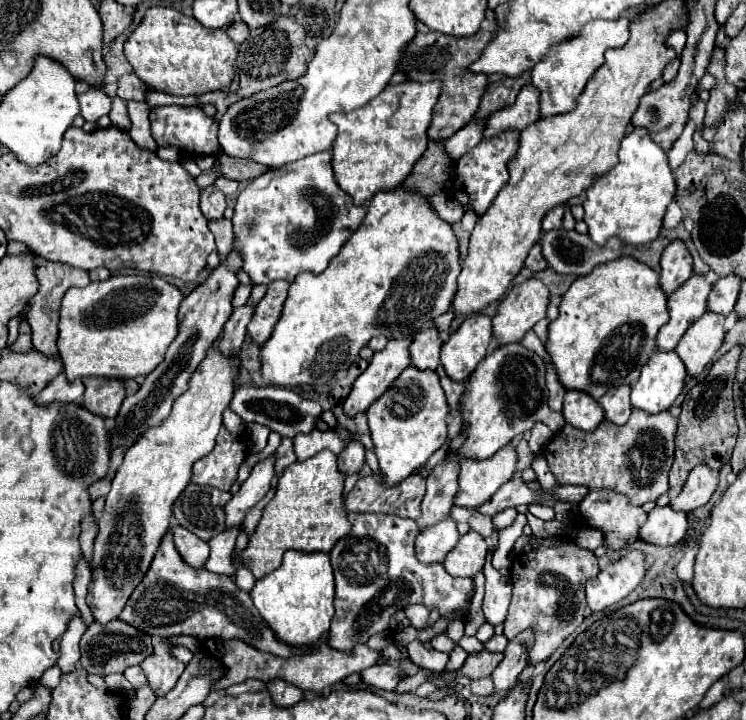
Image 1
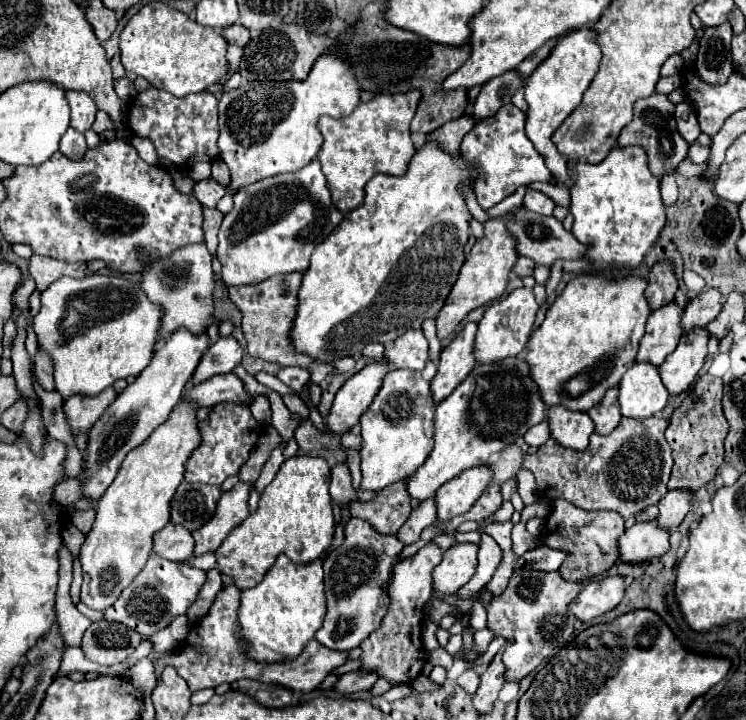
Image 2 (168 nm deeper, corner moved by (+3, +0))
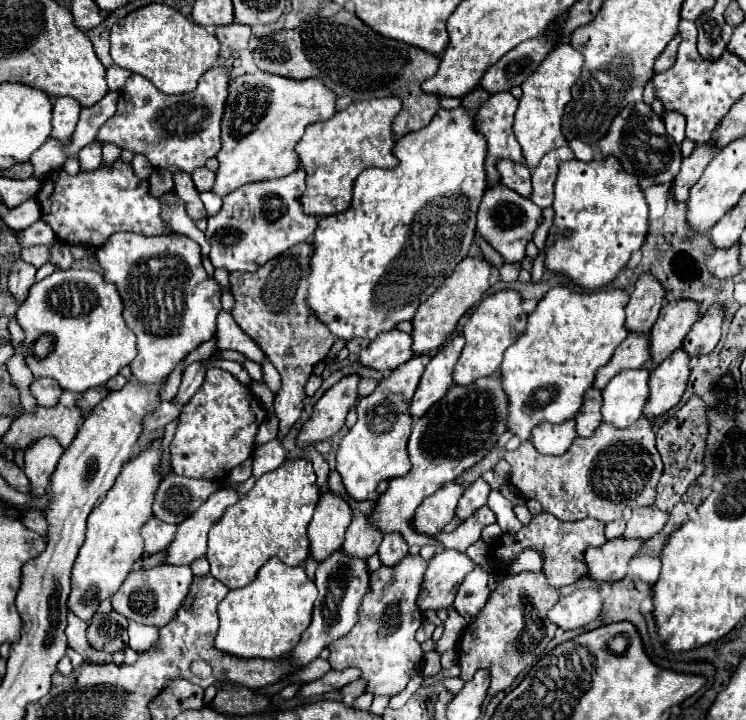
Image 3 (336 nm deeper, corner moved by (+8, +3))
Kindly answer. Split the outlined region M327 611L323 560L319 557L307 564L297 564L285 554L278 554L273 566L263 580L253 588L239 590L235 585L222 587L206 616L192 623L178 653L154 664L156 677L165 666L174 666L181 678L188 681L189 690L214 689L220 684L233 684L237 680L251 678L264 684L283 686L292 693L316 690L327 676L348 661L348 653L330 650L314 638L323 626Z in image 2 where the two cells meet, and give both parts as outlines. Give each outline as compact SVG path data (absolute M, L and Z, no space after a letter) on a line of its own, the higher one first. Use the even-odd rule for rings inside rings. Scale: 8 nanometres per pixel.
M278 554L263 580L257 586L241 591L238 625L247 644L246 655L258 662L285 662L299 658L307 643L323 626L326 611L323 560L319 557L307 564L297 564L285 554Z
M235 585L222 587L220 593L206 616L192 623L184 643L178 653L161 659L154 664L156 677L160 676L165 666L174 666L181 678L188 681L189 690L195 693L202 689L214 689L220 684L233 684L237 680L251 678L264 684L283 686L292 693L304 693L316 690L327 676L348 661L348 653L330 650L322 646L314 637L305 646L299 658L285 662L258 662L246 655L247 644L242 638L241 626L238 625L238 611L241 590Z

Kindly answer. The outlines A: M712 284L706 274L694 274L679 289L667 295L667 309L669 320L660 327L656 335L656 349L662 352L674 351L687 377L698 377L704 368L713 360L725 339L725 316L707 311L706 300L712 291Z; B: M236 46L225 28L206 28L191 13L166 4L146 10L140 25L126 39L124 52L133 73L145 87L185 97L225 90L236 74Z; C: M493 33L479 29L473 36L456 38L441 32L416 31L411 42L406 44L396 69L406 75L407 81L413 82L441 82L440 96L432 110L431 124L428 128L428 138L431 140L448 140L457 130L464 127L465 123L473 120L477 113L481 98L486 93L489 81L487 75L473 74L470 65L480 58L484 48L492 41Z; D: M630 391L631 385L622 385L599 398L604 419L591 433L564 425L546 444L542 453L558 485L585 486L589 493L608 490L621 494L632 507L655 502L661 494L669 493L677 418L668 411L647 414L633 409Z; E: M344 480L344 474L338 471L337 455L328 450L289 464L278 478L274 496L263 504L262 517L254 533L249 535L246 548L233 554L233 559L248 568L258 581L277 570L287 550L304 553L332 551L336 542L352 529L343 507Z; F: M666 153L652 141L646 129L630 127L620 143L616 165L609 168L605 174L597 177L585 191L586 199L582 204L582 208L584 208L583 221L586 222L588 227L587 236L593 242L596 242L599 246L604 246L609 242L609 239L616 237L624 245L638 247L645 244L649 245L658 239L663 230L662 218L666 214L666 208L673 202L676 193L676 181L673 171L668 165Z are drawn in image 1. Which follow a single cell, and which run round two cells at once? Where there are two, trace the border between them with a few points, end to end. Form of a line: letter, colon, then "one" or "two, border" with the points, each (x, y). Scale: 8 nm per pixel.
A: two, border (706, 310), (685, 330), (673, 348), (674, 350)
B: one
C: one
D: two, border (633, 409), (629, 418), (622, 425), (607, 420), (603, 421)
E: one
F: one

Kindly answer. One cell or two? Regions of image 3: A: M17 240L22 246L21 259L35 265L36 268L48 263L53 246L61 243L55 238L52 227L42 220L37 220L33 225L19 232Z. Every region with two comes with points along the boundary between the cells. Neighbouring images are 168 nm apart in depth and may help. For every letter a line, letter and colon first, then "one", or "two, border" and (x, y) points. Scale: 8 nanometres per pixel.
A: two, border (54, 237), (50, 244), (32, 244), (22, 248)

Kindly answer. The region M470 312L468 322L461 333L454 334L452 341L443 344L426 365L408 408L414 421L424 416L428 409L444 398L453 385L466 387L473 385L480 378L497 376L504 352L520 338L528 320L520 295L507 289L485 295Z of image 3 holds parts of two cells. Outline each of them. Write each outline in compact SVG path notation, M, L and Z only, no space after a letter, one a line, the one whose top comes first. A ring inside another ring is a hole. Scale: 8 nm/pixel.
M507 289L485 295L470 312L468 322L461 331L465 339L464 347L452 373L453 385L461 387L473 385L480 378L497 376L504 352L520 338L528 320L520 295Z
M456 333L453 337L452 341L437 350L426 365L408 408L414 421L424 416L453 386L452 373L465 343L461 333Z

